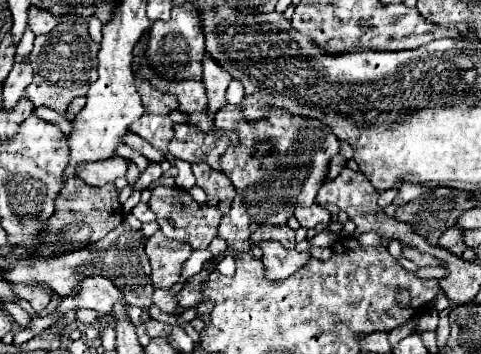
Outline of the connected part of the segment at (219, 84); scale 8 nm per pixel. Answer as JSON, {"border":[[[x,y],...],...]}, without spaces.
{"border":[[[204,58],[204,88],[206,88],[206,96],[208,96],[208,114],[216,114],[218,108],[222,108],[226,104],[226,88],[230,84],[230,74],[218,66],[212,58]]]}

